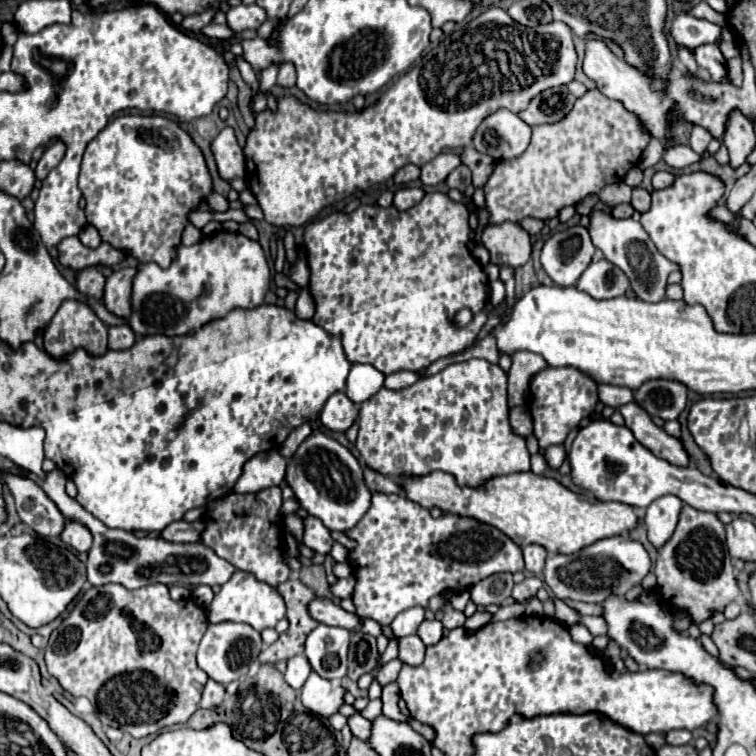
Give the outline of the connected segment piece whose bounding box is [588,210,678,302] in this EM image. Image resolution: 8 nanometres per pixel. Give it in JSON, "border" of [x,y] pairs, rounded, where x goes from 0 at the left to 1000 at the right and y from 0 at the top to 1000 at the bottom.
{"border":[[[786,278],[780,283],[778,307],[780,307],[783,323],[799,333],[799,341],[825,357],[825,362],[833,368],[836,384],[844,389],[847,397],[854,397],[854,399],[873,399],[873,397],[878,397],[881,368],[897,352],[884,347],[884,341],[878,341],[868,331],[868,325],[862,325],[862,317],[857,315],[857,310],[852,310],[852,302],[847,299],[844,291],[839,291],[839,288],[828,288],[828,291],[820,288],[820,291],[815,291],[815,288],[810,288],[807,280]]]}

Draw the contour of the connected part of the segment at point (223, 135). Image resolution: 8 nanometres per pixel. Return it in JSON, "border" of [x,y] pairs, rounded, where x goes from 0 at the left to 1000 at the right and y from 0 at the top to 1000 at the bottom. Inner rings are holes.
{"border":[[[299,167],[280,188],[280,204],[286,209],[286,220],[288,220],[288,230],[307,241],[312,235],[323,235],[325,233],[325,209],[320,196],[312,188],[310,172],[304,167]]]}

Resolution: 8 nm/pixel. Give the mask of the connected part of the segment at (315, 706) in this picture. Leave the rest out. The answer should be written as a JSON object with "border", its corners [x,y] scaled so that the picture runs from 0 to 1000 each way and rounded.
{"border":[[[413,889],[399,910],[399,929],[410,942],[418,942],[423,947],[439,947],[450,939],[455,931],[458,913],[447,905],[439,905],[431,897],[423,897],[418,889]]]}

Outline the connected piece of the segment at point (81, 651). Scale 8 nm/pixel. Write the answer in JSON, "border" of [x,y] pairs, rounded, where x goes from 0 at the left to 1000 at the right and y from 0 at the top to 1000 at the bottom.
{"border":[[[143,772],[143,775],[122,775],[119,780],[114,780],[106,794],[101,796],[101,802],[95,804],[93,815],[82,820],[82,825],[77,828],[77,833],[66,841],[66,849],[61,854],[61,881],[63,881],[63,889],[77,897],[77,902],[82,905],[85,913],[90,913],[95,921],[114,921],[124,937],[132,942],[132,947],[140,950],[143,960],[151,960],[151,963],[159,963],[169,971],[175,971],[177,976],[190,976],[190,974],[198,974],[198,971],[206,971],[212,963],[217,960],[228,960],[228,958],[238,958],[238,955],[246,955],[262,937],[262,929],[265,929],[265,918],[267,918],[267,910],[275,899],[272,889],[262,884],[259,878],[259,860],[262,860],[262,849],[270,839],[270,833],[275,831],[275,817],[272,817],[272,810],[257,796],[257,794],[228,794],[225,786],[222,786],[222,775],[217,772],[201,772],[201,775],[190,775],[190,778],[180,778],[180,780],[169,780],[164,775],[153,775],[153,772]]]}

